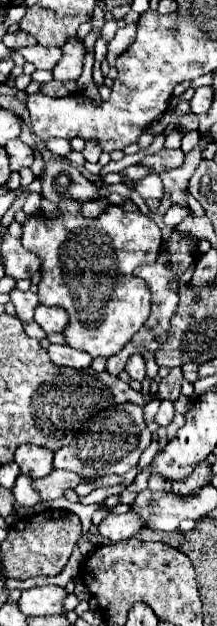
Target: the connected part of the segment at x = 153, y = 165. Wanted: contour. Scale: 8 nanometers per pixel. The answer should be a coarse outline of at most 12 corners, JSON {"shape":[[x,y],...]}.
{"shape":[[161,150],[145,156],[143,166],[165,172],[181,166],[185,154]]}

